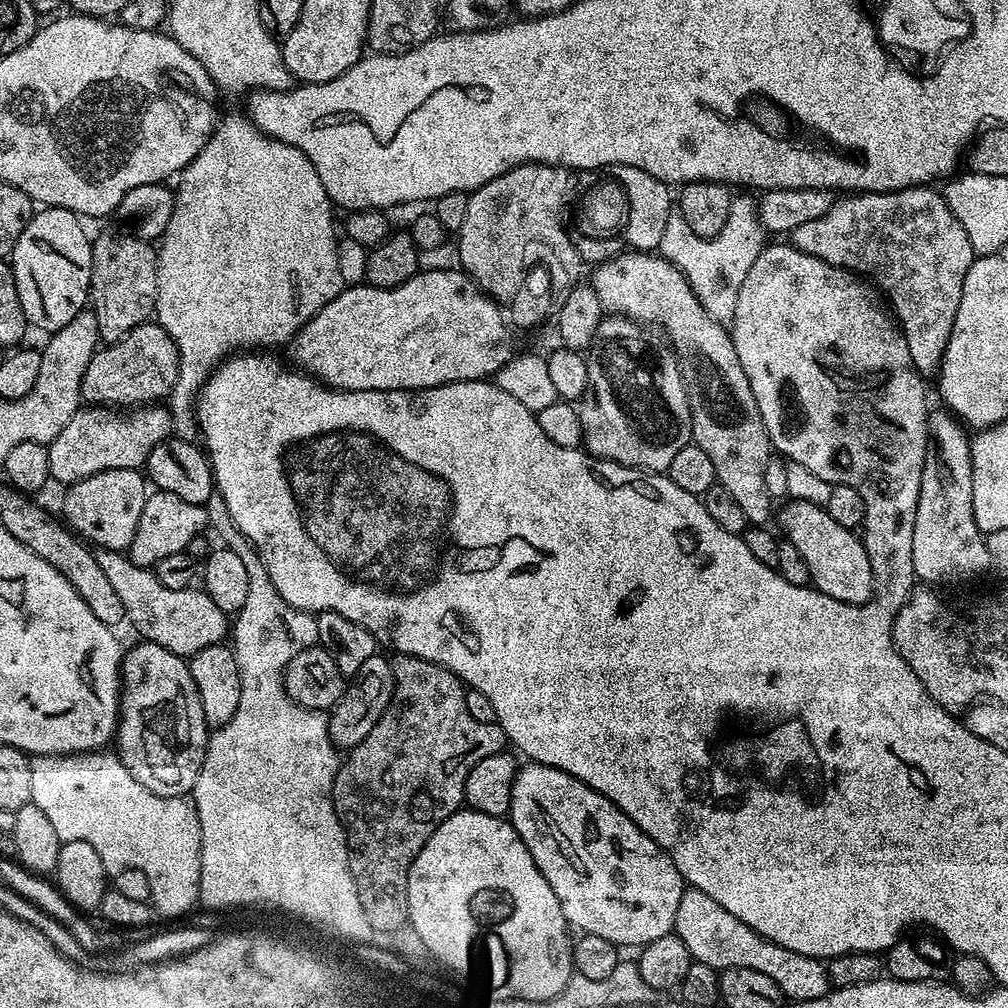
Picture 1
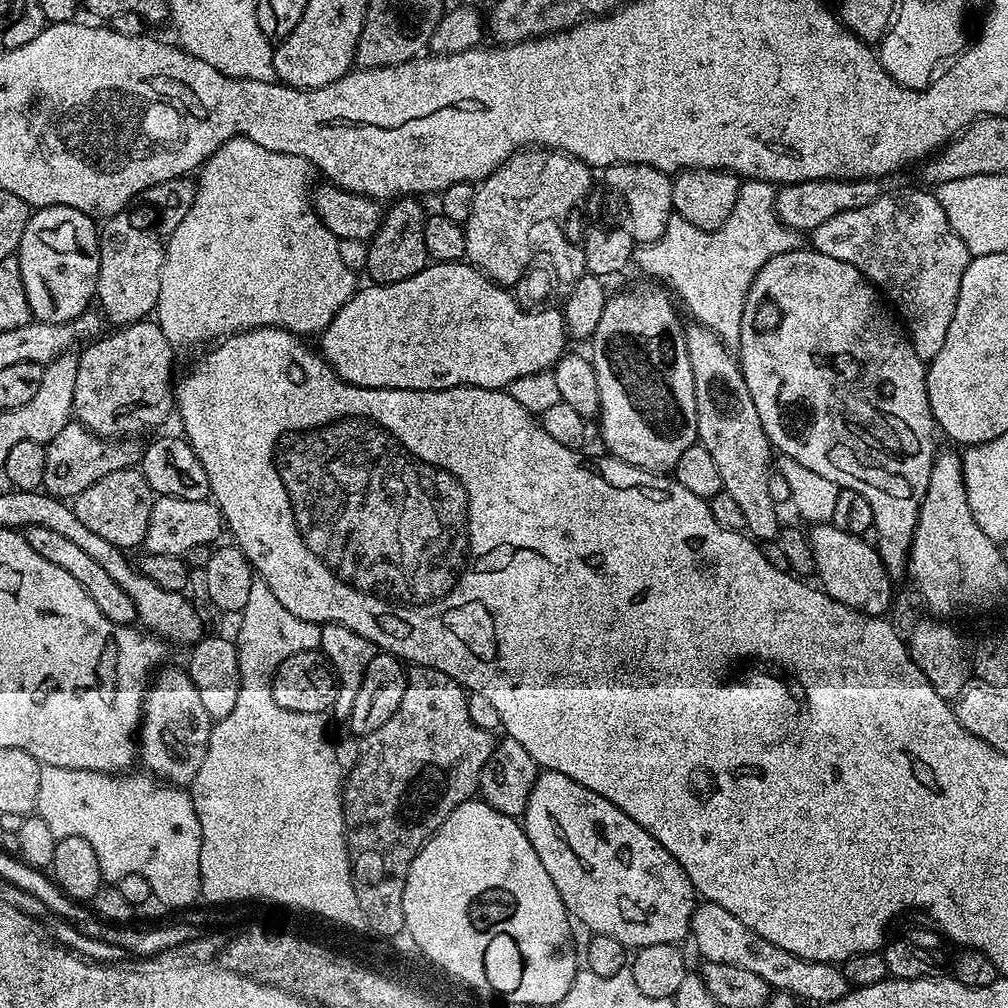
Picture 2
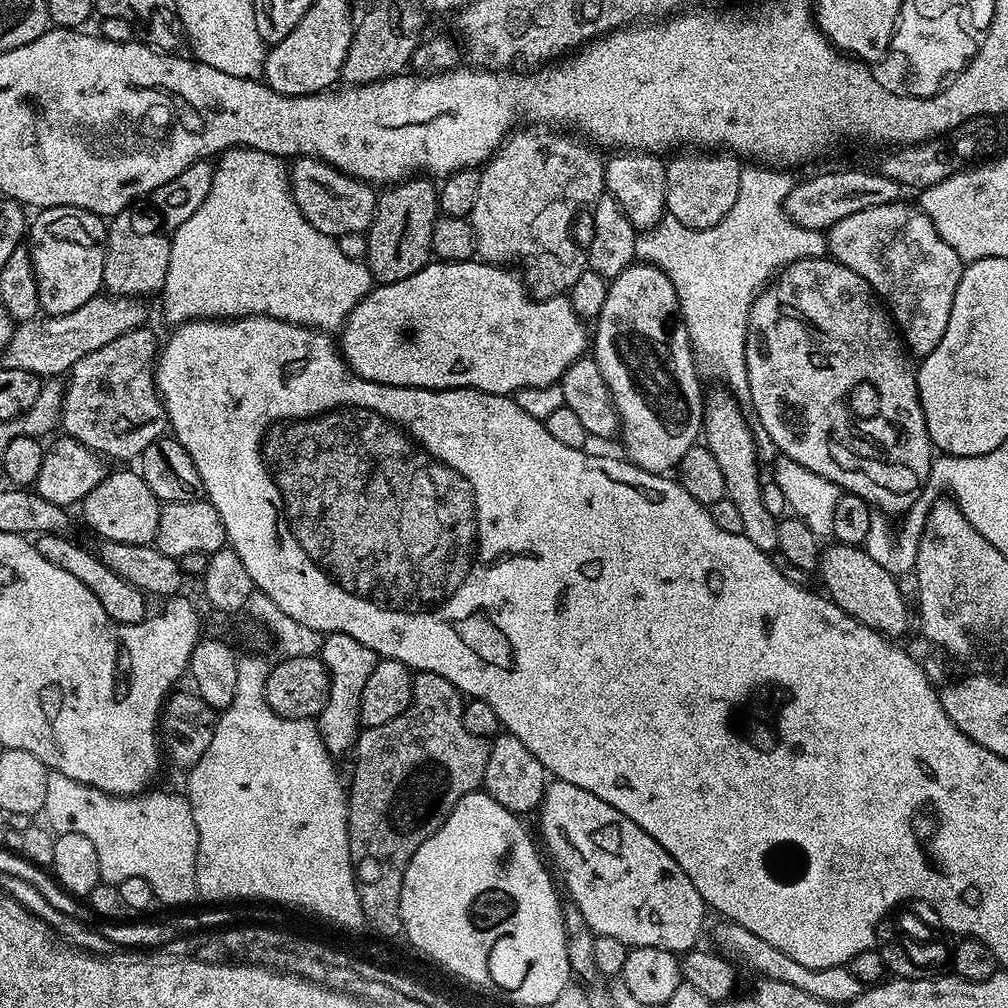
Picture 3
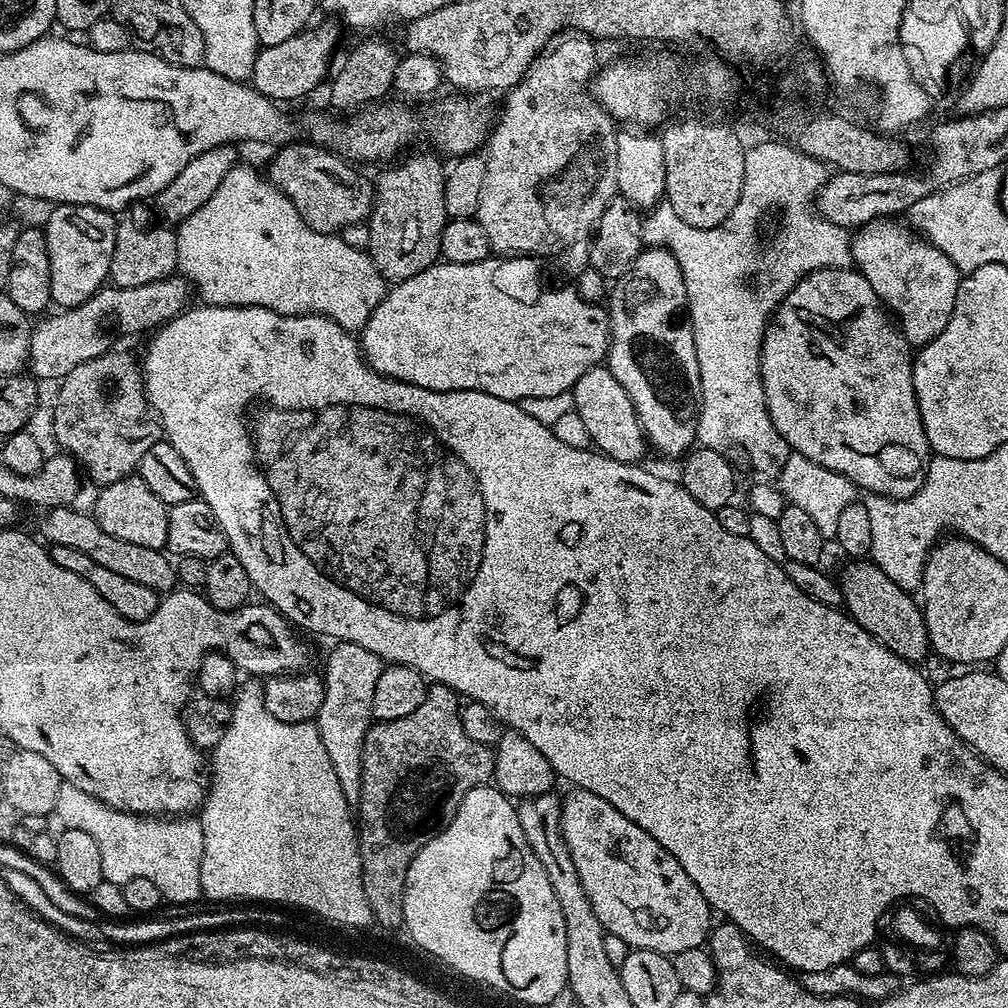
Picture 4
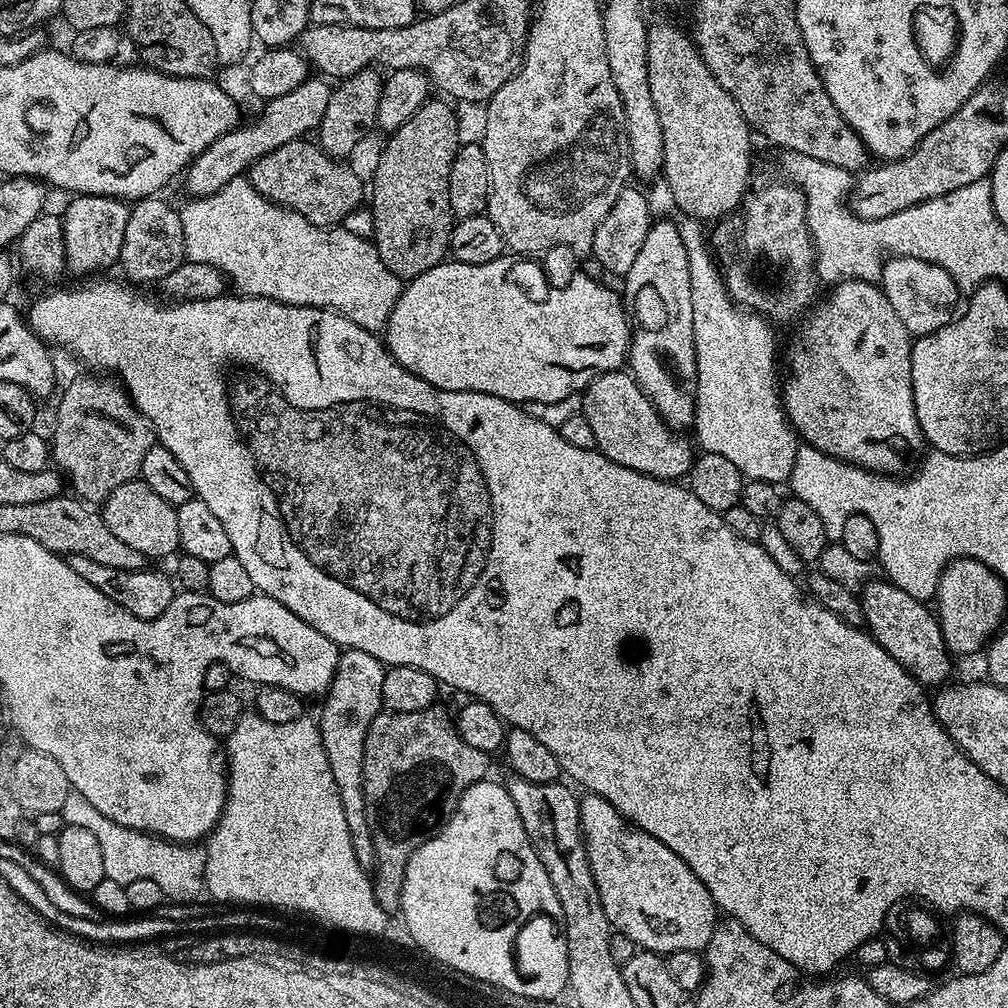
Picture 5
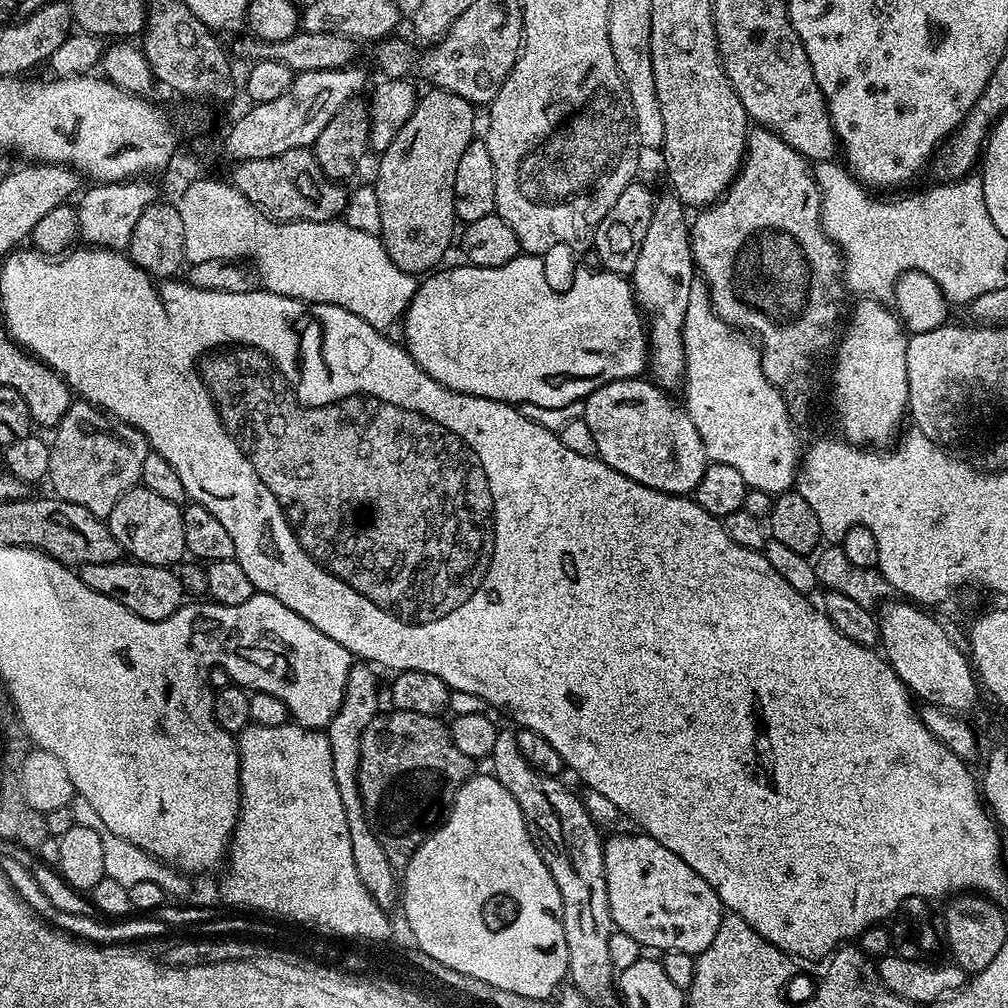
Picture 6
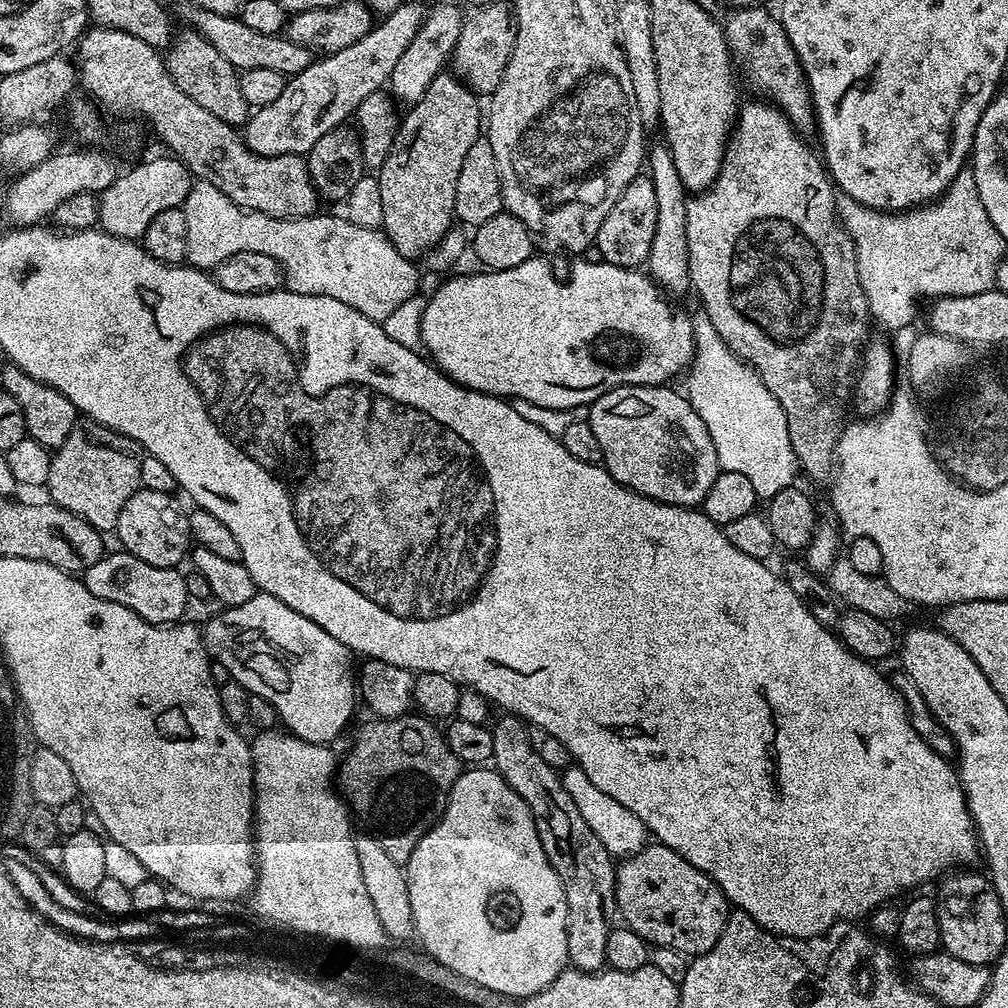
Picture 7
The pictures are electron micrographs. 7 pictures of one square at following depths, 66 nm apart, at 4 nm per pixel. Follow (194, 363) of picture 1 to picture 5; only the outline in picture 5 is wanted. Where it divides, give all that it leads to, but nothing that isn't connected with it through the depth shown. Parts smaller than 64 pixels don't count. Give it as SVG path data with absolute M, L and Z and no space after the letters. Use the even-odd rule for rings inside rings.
M247 178L226 182L226 186L212 196L202 196L188 203L192 204L179 209L185 257L214 266L224 273L239 295L257 296L307 308L330 308L368 332L379 333L388 323L388 315L400 297L402 281L399 276L386 270L386 262L382 262L376 251L360 252L366 246L363 239L348 233L341 226L319 228L306 222L302 214L283 208L258 194Z

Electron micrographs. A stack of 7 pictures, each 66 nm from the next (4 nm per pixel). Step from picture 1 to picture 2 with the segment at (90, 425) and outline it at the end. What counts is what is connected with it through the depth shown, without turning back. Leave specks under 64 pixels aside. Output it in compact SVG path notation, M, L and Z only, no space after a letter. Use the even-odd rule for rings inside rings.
M69 422L66 426L62 426L60 433L46 446L48 453L46 454L43 491L47 492L49 496L74 498L78 494L82 494L82 490L86 490L86 486L94 486L94 482L98 482L98 478L106 478L106 474L110 474L114 470L137 467L142 448L139 443L136 445L132 440L135 439L120 438L113 442L111 439L92 432L89 428L83 428L78 422Z

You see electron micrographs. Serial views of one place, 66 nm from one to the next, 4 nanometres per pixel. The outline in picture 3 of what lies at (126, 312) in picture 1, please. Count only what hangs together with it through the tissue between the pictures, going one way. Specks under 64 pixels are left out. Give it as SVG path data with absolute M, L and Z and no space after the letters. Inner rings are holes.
M125 210L107 221L106 262L104 263L104 288L112 296L149 298L163 293L166 270L170 270L171 239L156 232L139 232L132 225L131 211Z

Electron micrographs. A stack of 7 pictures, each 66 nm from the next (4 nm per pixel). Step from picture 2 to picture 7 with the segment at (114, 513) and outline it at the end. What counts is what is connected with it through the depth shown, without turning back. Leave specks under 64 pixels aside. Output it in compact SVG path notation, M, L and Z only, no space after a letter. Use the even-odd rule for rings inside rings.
M149 488L135 492L118 514L114 536L120 539L119 547L134 558L142 558L142 562L150 562L150 566L174 568L183 565L193 539L188 512L176 498L175 495Z

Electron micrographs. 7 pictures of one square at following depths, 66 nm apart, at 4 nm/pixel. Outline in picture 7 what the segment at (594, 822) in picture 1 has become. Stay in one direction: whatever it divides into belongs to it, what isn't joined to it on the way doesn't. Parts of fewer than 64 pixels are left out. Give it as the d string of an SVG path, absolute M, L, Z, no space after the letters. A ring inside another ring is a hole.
M659 842L649 843L643 851L627 857L616 869L616 907L619 919L657 948L672 948L688 958L700 956L724 933L730 905L718 885L702 870L690 866L674 850Z

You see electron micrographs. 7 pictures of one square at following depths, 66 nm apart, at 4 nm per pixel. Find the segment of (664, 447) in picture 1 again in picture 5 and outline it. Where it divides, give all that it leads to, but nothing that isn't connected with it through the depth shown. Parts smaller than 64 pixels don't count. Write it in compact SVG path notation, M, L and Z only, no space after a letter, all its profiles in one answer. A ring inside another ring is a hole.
M653 223L634 266L622 277L622 284L622 299L631 323L652 324L649 328L637 327L632 333L626 361L630 374L669 428L691 429L696 408L694 306L690 294L690 262L675 223Z

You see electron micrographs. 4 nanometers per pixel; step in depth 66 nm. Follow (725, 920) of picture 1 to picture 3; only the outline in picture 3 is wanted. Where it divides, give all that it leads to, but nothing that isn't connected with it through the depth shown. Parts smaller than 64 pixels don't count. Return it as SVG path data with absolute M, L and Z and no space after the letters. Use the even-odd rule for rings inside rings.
M720 922L716 928L716 944L715 947L724 956L736 962L741 960L746 967L760 972L756 974L763 979L790 982L790 986L795 986L797 990L810 994L810 998L818 998L830 1006L836 1006L836 1004L847 1006L850 1002L854 1002L854 998L861 996L866 987L862 982L858 982L858 978L854 978L854 974L850 974L847 966L826 966L826 970L814 970L810 966L802 966L799 962L794 962L794 958L790 958L788 955L782 954L782 950L770 946L770 942L758 938L758 934L750 934L750 930L746 930L746 926Z

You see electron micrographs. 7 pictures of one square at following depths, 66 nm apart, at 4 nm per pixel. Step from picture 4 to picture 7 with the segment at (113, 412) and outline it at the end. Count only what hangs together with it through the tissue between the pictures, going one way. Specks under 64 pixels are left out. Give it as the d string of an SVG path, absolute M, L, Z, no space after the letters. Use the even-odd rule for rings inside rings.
M81 419L68 435L64 447L52 452L50 478L46 485L47 499L62 506L78 518L86 518L101 534L113 531L118 514L135 492L140 491L144 447L134 438L123 436L92 420Z

